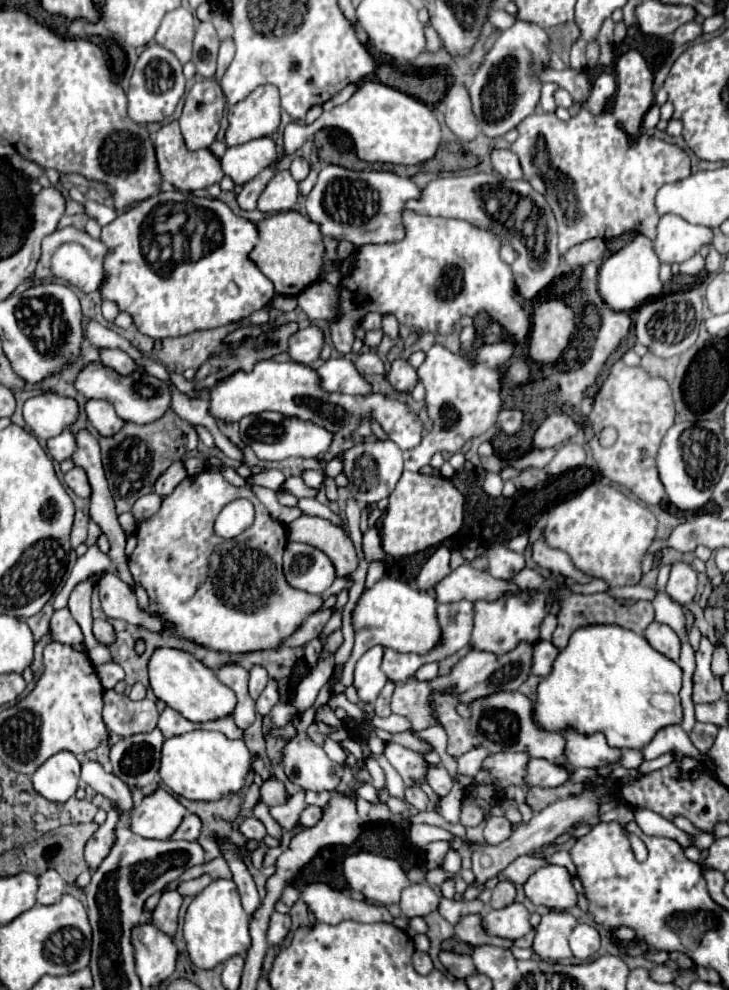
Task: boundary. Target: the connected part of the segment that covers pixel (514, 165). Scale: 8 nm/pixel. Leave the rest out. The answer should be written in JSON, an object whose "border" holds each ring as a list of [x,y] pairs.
{"border":[[[493,150],[491,160],[493,160],[493,168],[503,178],[507,178],[507,180],[521,180],[523,178],[519,158],[515,158],[515,154],[511,150]]]}

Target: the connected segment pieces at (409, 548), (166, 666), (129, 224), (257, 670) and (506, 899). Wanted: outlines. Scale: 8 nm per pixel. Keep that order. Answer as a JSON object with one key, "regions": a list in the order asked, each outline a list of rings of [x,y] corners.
{"regions":[[[[403,472],[389,496],[389,506],[381,518],[381,544],[389,556],[411,556],[441,544],[463,526],[465,498],[443,476],[425,476],[419,472]]],[[[159,648],[149,660],[149,682],[159,700],[175,708],[181,716],[191,722],[213,722],[227,718],[235,710],[235,692],[219,682],[217,674],[195,660],[189,652]]],[[[179,190],[159,192],[129,206],[107,224],[101,230],[101,242],[109,248],[103,260],[105,278],[99,290],[103,300],[111,300],[119,310],[129,312],[137,330],[151,338],[179,338],[197,330],[227,326],[261,310],[275,296],[271,280],[249,260],[249,252],[257,244],[255,224],[235,216],[217,198],[199,198]]],[[[253,666],[249,670],[249,674],[251,674],[251,678],[249,678],[249,694],[251,694],[253,700],[257,700],[259,694],[263,692],[263,688],[269,682],[269,674],[267,674],[267,670],[263,666]]],[[[501,880],[495,888],[493,888],[493,896],[489,906],[491,908],[505,908],[511,902],[515,902],[515,886],[509,880]]]]}

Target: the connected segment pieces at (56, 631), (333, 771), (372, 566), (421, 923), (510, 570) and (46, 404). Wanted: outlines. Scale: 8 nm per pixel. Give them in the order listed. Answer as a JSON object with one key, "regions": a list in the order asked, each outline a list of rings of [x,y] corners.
{"regions":[[[[67,608],[57,610],[53,614],[53,618],[51,618],[51,634],[53,634],[53,640],[69,644],[75,650],[83,650],[85,654],[89,654],[89,650],[85,648],[83,632],[81,632],[79,624],[71,618],[71,614],[69,614]]],[[[332,675],[320,690],[313,706],[297,718],[297,720],[293,720],[293,722],[295,722],[295,728],[297,728],[297,736],[295,736],[291,742],[287,742],[285,748],[283,748],[283,768],[285,768],[285,774],[287,774],[287,778],[289,778],[293,784],[301,786],[303,790],[313,790],[313,792],[323,792],[323,790],[327,790],[327,792],[333,792],[333,790],[339,786],[341,778],[343,778],[343,764],[333,762],[333,760],[325,754],[325,750],[323,750],[321,746],[317,746],[315,742],[309,740],[309,736],[307,736],[307,732],[305,732],[307,726],[315,720],[316,710],[327,703],[329,691],[336,683],[336,678]]],[[[379,560],[369,562],[369,574],[367,574],[367,582],[365,582],[365,586],[371,588],[377,580],[383,578],[383,574],[385,574],[385,566],[383,566],[383,562],[379,562]]],[[[421,917],[411,918],[409,920],[409,925],[408,925],[406,932],[411,937],[416,936],[417,934],[426,934],[427,924],[425,920]]],[[[505,544],[491,546],[485,552],[485,556],[489,560],[489,574],[493,578],[503,578],[505,580],[505,578],[511,578],[513,574],[517,574],[525,568],[525,556],[509,550]]],[[[39,394],[27,398],[23,404],[23,420],[39,440],[47,440],[61,434],[67,426],[71,426],[77,420],[77,414],[79,414],[79,404],[73,398],[61,398],[57,394]]]]}

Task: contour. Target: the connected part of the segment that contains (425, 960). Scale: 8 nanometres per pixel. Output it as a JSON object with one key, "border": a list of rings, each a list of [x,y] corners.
{"border":[[[415,952],[413,954],[413,966],[419,974],[429,974],[433,970],[433,962],[427,952]]]}

